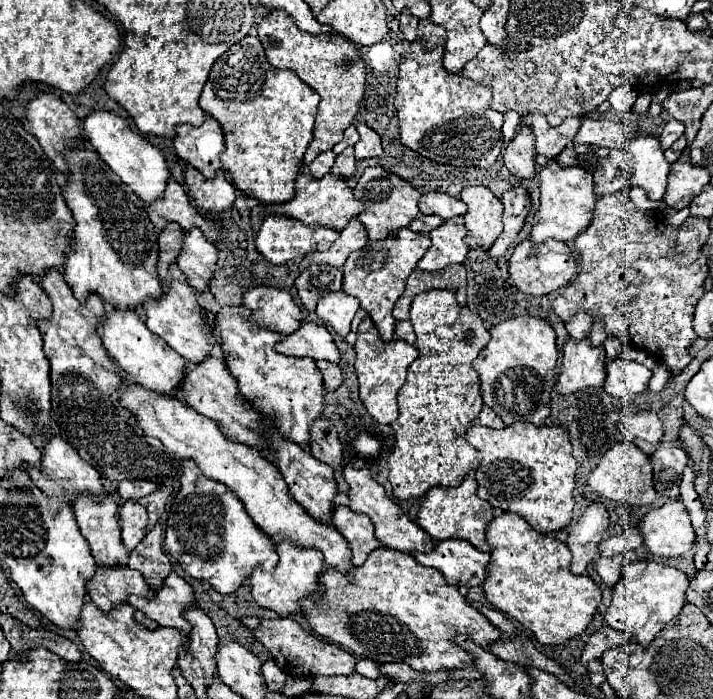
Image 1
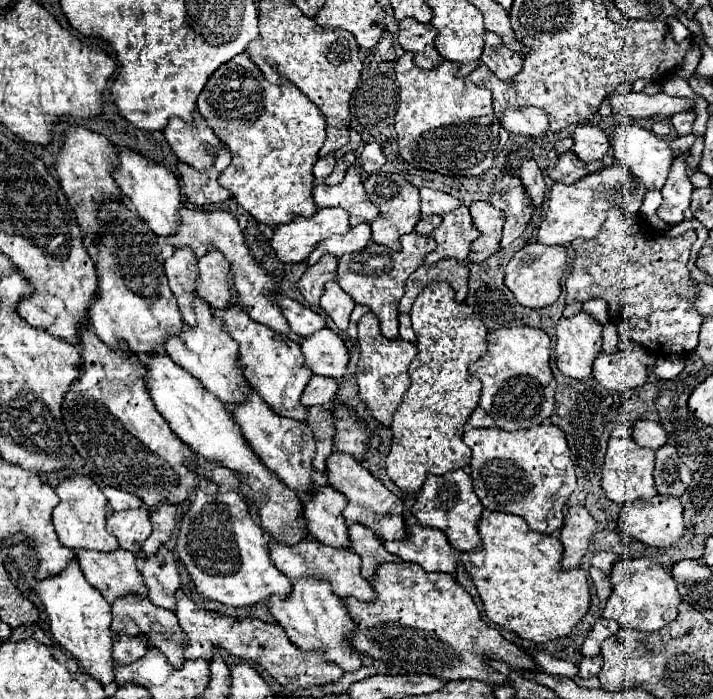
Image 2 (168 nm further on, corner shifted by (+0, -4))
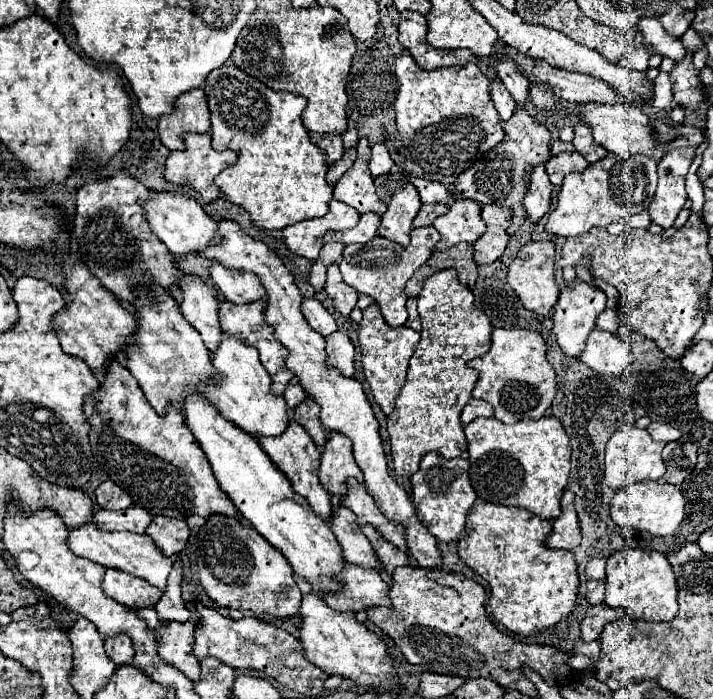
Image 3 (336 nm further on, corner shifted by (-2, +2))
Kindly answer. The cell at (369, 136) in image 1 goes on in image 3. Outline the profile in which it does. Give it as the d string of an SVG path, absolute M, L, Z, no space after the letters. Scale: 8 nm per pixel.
M375 144L371 148L371 160L369 160L369 170L373 176L387 174L393 168L393 160L385 148L385 144Z

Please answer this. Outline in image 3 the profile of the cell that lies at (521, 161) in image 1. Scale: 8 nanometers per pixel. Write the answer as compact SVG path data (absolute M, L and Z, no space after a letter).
M537 164L531 170L529 194L525 194L525 200L523 200L527 216L533 222L539 222L549 212L549 208L551 208L551 194L553 194L553 184L549 182L543 164Z

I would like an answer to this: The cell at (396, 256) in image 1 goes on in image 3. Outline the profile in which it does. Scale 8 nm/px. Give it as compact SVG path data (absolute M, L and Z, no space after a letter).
M433 226L411 230L411 244L407 248L401 248L399 244L385 240L383 236L377 236L369 244L345 246L341 262L339 262L339 270L343 274L343 280L351 288L375 298L385 322L391 328L397 328L397 326L403 326L407 320L407 310L405 310L407 296L403 288L407 280L413 276L413 272L431 256L437 242L439 242L439 232Z

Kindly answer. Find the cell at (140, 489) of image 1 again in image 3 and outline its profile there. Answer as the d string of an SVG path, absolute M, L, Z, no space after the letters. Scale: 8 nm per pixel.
M105 480L105 482L101 482L97 486L95 498L97 498L97 504L103 510L125 510L125 508L129 508L133 504L131 498L129 498L129 494L125 494L125 490L121 490L111 480Z

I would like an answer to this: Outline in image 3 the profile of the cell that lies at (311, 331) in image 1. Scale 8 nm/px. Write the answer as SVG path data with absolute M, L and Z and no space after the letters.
M333 332L327 336L327 354L329 354L329 364L337 366L341 374L353 376L353 356L355 348L351 338L345 332Z

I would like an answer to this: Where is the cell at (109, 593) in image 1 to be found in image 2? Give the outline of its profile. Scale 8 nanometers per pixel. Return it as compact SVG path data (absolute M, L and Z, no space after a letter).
M123 596L119 598L113 606L113 624L111 630L119 632L119 634L127 634L127 636L145 636L147 638L147 646L151 648L159 648L167 660L173 664L173 668L183 668L183 630L179 628L179 620L175 620L175 614L163 608L157 608L149 602L149 598L141 598L141 596Z

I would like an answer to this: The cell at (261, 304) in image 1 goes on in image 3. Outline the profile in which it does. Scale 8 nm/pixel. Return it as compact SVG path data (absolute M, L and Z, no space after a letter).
M305 298L301 304L301 312L305 316L305 320L309 322L309 326L319 332L321 336L329 336L331 332L337 330L333 316L325 310L325 306L319 300L313 298Z

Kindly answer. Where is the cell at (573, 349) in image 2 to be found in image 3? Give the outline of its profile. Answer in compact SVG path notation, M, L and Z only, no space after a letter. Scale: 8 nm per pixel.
M575 280L573 288L563 288L561 290L557 306L553 308L553 332L557 336L557 344L561 346L563 354L573 356L573 358L581 356L581 352L585 350L587 336L595 328L595 320L605 310L605 304L607 304L605 294L601 290L591 288L589 284L585 284L581 280Z

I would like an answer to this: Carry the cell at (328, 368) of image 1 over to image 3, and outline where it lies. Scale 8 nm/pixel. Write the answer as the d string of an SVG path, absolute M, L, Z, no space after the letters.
M293 378L285 390L285 402L287 402L287 408L297 408L303 400L307 398L307 392L305 388L299 384L297 378Z

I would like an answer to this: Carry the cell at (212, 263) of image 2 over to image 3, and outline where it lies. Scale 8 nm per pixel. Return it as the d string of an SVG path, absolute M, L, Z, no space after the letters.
M213 262L209 268L209 276L215 282L215 286L223 292L227 302L233 304L245 304L255 300L267 300L267 294L255 274L251 272L237 272L221 266L219 262Z

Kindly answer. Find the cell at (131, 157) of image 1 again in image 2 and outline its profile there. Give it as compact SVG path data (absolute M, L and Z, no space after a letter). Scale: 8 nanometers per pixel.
M131 150L119 152L119 162L121 164L115 170L115 182L135 206L139 218L147 222L147 226L155 232L155 236L173 236L173 232L179 230L181 224L179 210L183 208L177 178L163 164L153 164L145 156L139 156Z

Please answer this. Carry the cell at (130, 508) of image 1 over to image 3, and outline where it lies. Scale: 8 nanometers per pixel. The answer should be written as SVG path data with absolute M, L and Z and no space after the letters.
M129 506L127 510L97 510L93 514L93 522L101 530L129 530L137 534L145 534L147 526L151 524L151 514L145 508L139 506Z

